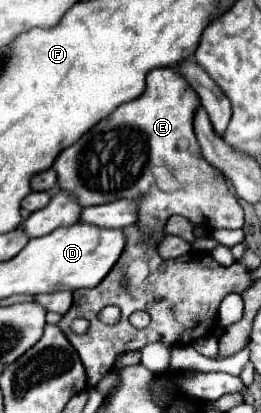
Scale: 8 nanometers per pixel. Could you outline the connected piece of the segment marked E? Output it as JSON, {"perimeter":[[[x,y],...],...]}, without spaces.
{"perimeter":[[[172,67],[150,71],[144,95],[120,105],[110,117],[102,119],[72,147],[64,149],[56,157],[52,167],[58,173],[58,187],[74,193],[82,207],[102,205],[116,199],[138,199],[138,225],[146,239],[156,239],[156,243],[150,243],[152,247],[158,247],[166,237],[164,225],[172,215],[182,215],[194,227],[202,229],[240,229],[244,225],[244,213],[238,199],[226,187],[224,175],[202,159],[192,127],[198,105],[198,93]]]}

